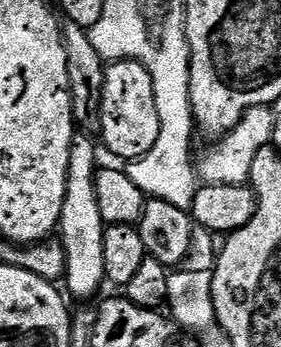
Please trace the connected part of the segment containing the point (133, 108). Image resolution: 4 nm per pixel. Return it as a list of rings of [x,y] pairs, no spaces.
[[[115,60],[106,67],[102,94],[100,143],[122,162],[146,156],[159,142],[159,110],[155,110],[153,76],[139,62]]]

